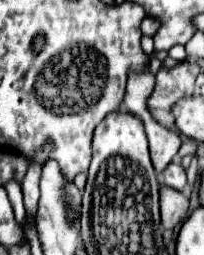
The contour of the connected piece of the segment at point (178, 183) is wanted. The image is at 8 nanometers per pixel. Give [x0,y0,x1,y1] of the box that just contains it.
[157,161,187,191]

